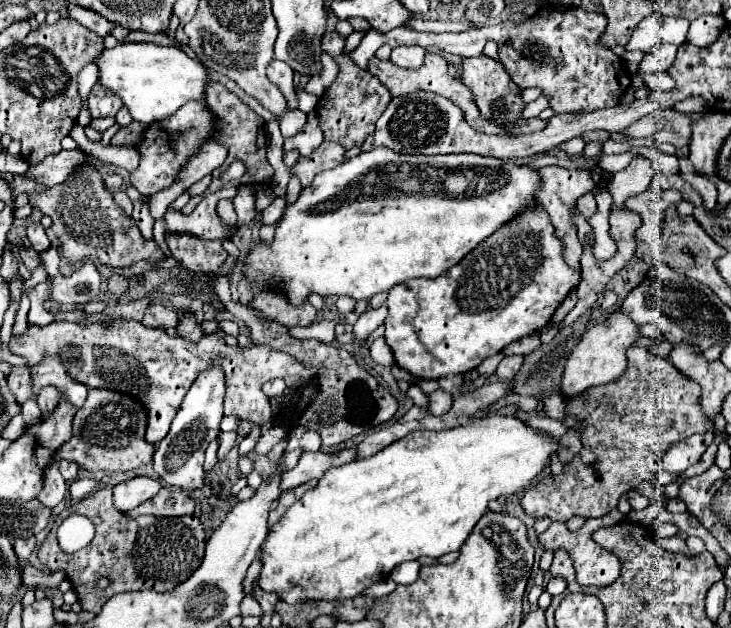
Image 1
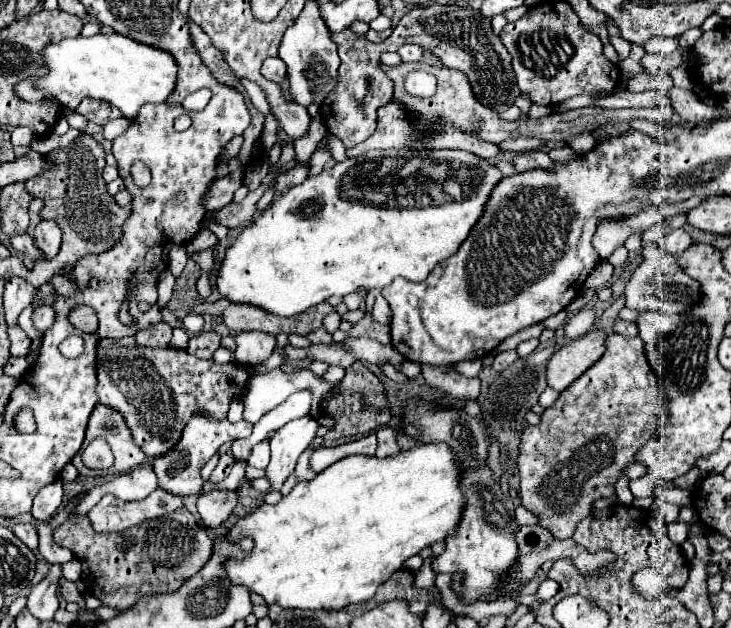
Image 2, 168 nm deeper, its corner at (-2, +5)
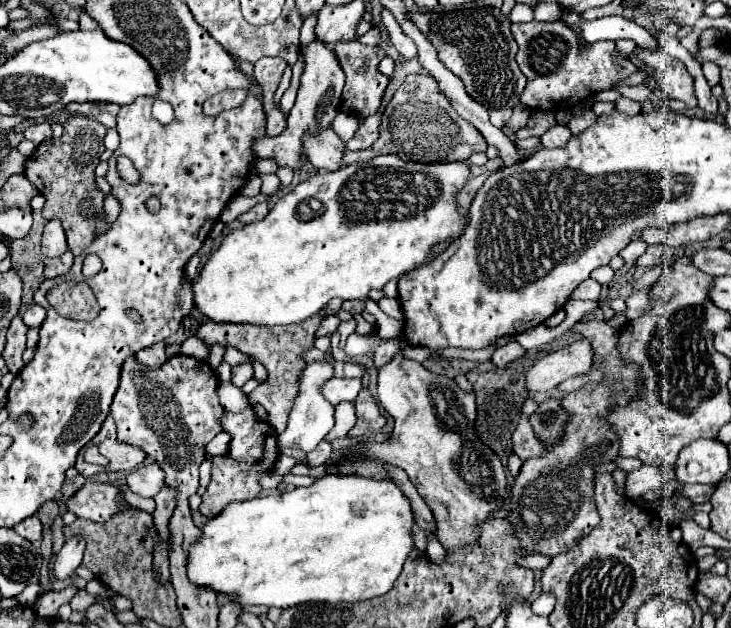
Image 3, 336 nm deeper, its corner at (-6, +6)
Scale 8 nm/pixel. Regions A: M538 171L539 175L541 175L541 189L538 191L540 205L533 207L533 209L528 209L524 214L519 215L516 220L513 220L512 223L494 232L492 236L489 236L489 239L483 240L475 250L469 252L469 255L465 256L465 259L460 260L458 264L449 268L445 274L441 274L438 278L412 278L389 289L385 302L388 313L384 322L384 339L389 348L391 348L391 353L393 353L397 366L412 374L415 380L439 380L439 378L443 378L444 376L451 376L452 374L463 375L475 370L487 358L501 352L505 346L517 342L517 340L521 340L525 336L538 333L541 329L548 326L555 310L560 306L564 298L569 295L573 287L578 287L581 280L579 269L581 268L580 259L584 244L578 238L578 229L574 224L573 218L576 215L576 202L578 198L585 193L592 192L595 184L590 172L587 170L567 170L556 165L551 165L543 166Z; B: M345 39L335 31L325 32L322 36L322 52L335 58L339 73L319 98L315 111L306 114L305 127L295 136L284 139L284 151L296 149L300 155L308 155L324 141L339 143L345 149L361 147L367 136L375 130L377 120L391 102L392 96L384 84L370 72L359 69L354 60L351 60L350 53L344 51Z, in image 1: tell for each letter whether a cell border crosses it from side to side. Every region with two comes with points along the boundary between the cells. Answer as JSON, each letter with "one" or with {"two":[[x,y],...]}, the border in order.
{"A":{"two":[[541,204],[552,224],[553,233],[561,244],[561,254],[564,261],[578,270]]},"B":{"two":[[315,110],[317,123],[322,131],[324,140]]}}

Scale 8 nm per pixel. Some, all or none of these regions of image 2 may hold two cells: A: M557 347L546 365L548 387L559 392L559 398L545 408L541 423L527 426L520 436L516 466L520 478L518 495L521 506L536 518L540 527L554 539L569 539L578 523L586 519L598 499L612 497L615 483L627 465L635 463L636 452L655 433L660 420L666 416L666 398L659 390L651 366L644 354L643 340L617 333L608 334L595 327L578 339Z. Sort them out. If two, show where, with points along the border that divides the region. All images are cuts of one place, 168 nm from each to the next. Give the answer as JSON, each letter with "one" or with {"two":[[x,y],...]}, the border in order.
{"A":{"two":[[608,334],[605,337],[602,355],[559,394]]}}

